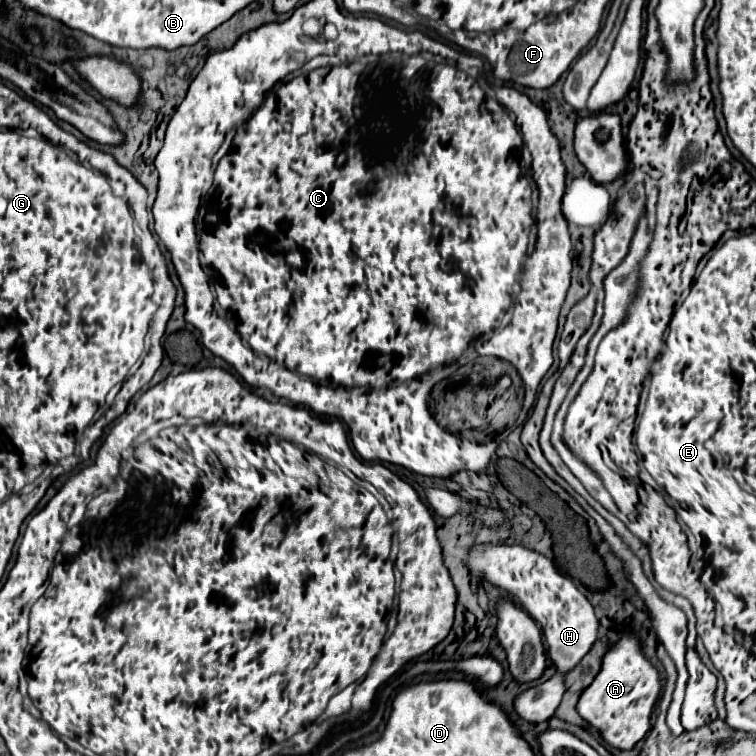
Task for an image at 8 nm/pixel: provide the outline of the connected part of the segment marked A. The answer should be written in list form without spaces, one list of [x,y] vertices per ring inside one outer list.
[[[624,635],[604,655],[594,681],[582,691],[576,711],[592,725],[600,737],[614,749],[630,751],[650,731],[650,715],[660,695],[662,683],[658,669],[642,653],[636,635]]]

